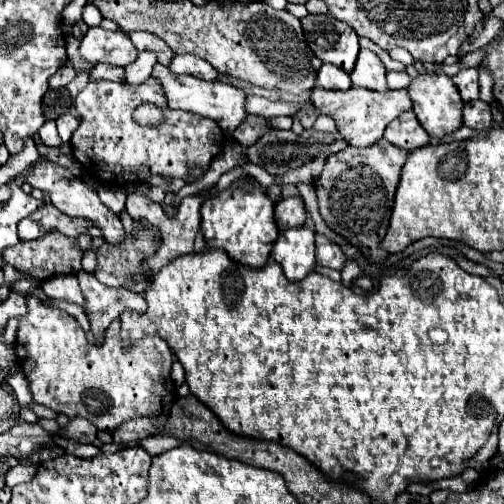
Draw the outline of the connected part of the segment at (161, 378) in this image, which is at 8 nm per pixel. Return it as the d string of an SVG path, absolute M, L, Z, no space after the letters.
M28 296L26 306L28 314L18 316L14 352L16 366L26 372L34 402L68 418L82 416L104 432L112 432L134 416L152 416L158 422L168 418L176 394L170 378L172 352L162 338L146 336L124 348L120 320L114 320L104 344L90 344L78 320L64 310L48 306L36 296Z

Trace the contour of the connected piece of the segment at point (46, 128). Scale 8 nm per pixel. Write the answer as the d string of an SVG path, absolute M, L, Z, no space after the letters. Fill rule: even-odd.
M46 120L38 134L40 134L40 138L42 138L42 142L44 142L46 146L58 146L58 144L60 144L60 136L58 136L56 122L54 122L54 120Z

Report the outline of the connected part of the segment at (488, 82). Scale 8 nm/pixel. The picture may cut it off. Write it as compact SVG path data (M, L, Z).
M478 68L478 72L480 72L480 100L490 104L494 100L492 98L492 76L484 68Z

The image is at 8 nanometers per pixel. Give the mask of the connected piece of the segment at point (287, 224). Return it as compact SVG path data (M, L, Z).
M290 196L276 202L276 224L280 230L302 226L304 220L306 220L306 208L300 196Z

